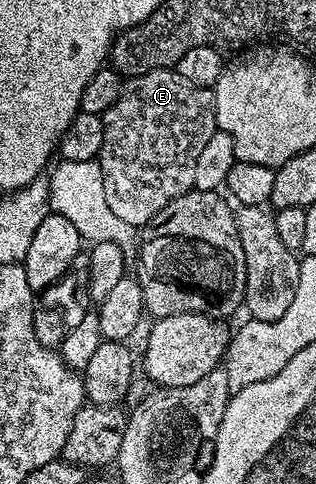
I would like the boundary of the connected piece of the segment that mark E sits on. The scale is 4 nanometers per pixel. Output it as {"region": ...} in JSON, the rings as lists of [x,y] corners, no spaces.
{"region":[[[173,68],[151,70],[147,74],[130,76],[122,83],[119,102],[102,112],[103,146],[99,163],[103,170],[103,190],[107,206],[123,222],[134,226],[149,223],[163,206],[190,191],[195,182],[195,162],[211,134],[218,131],[217,111],[213,105],[213,88],[196,88]]]}

